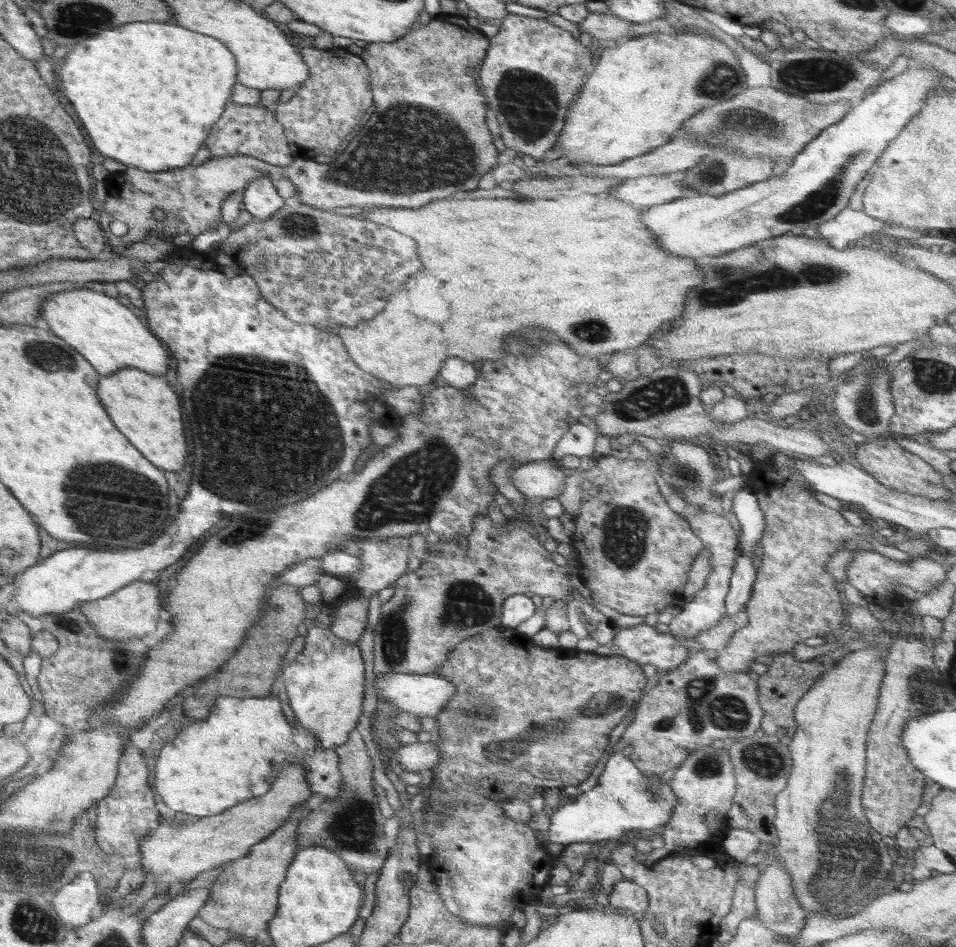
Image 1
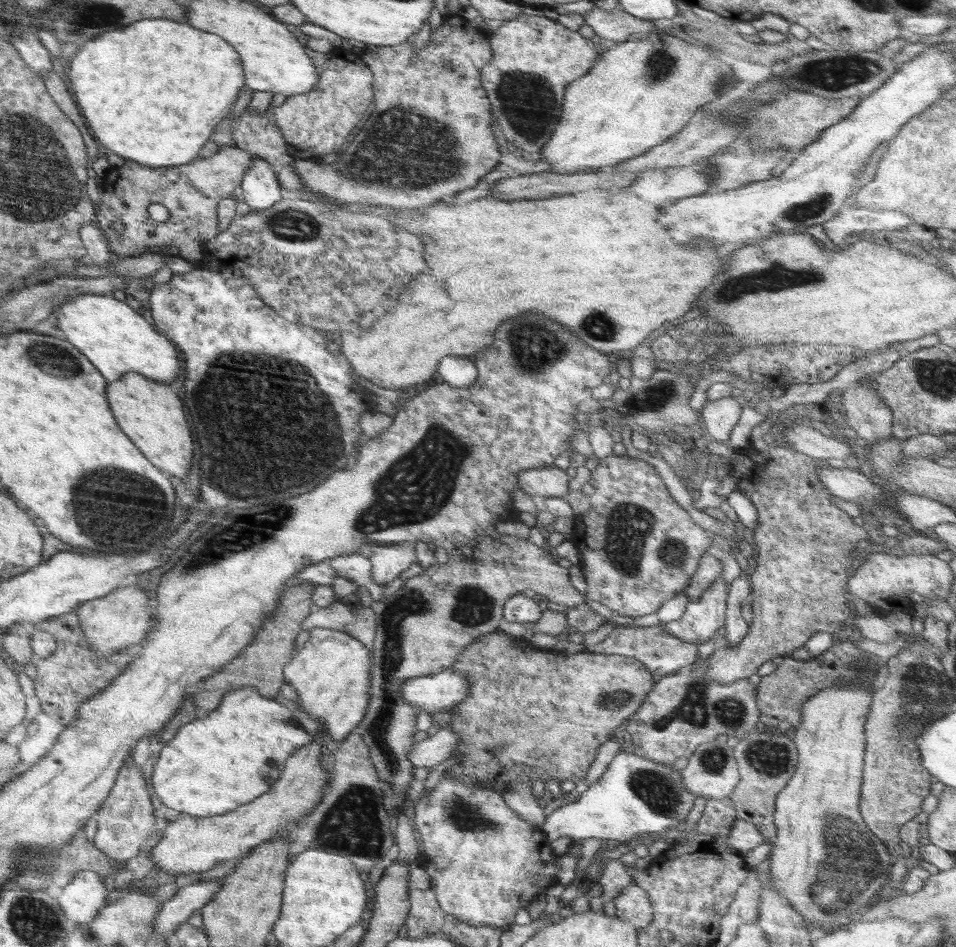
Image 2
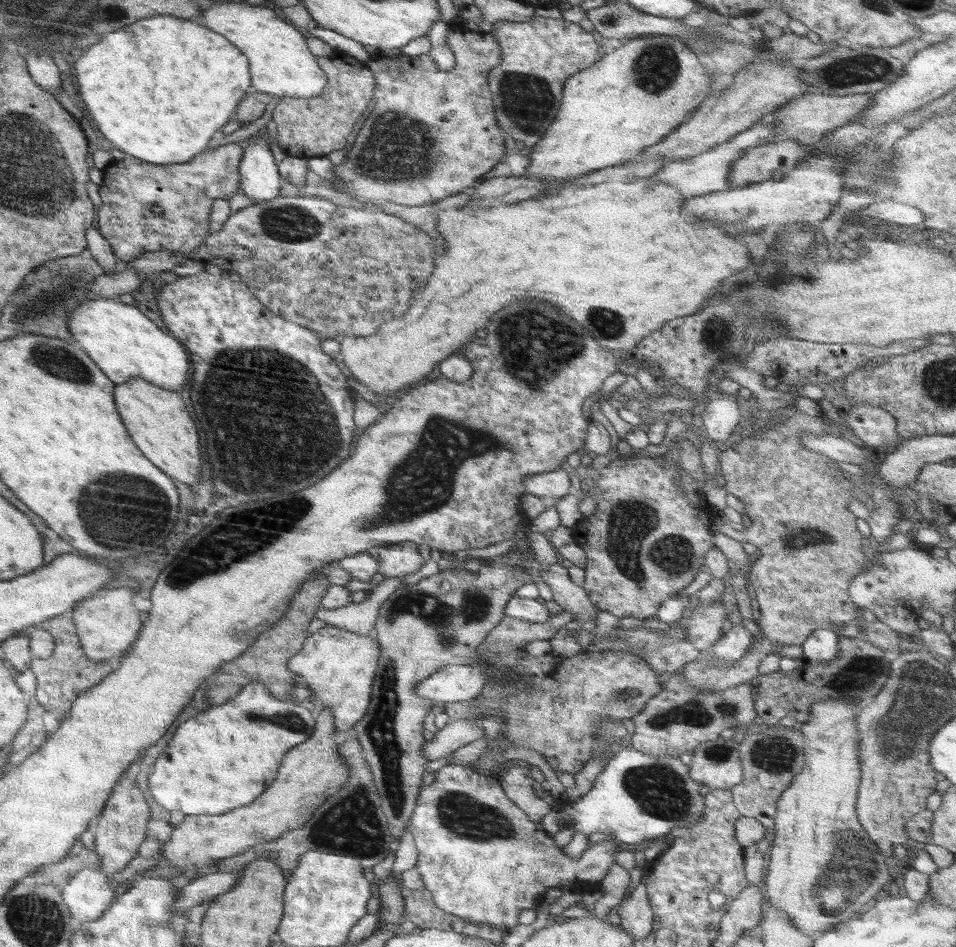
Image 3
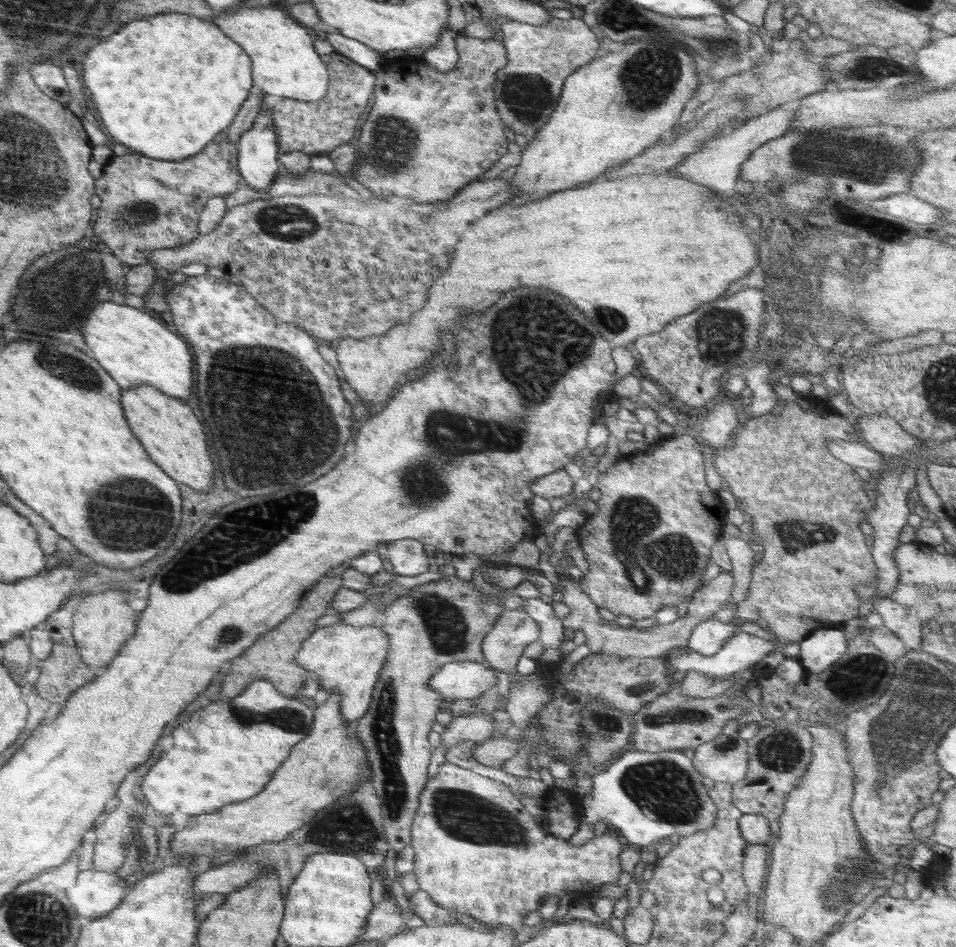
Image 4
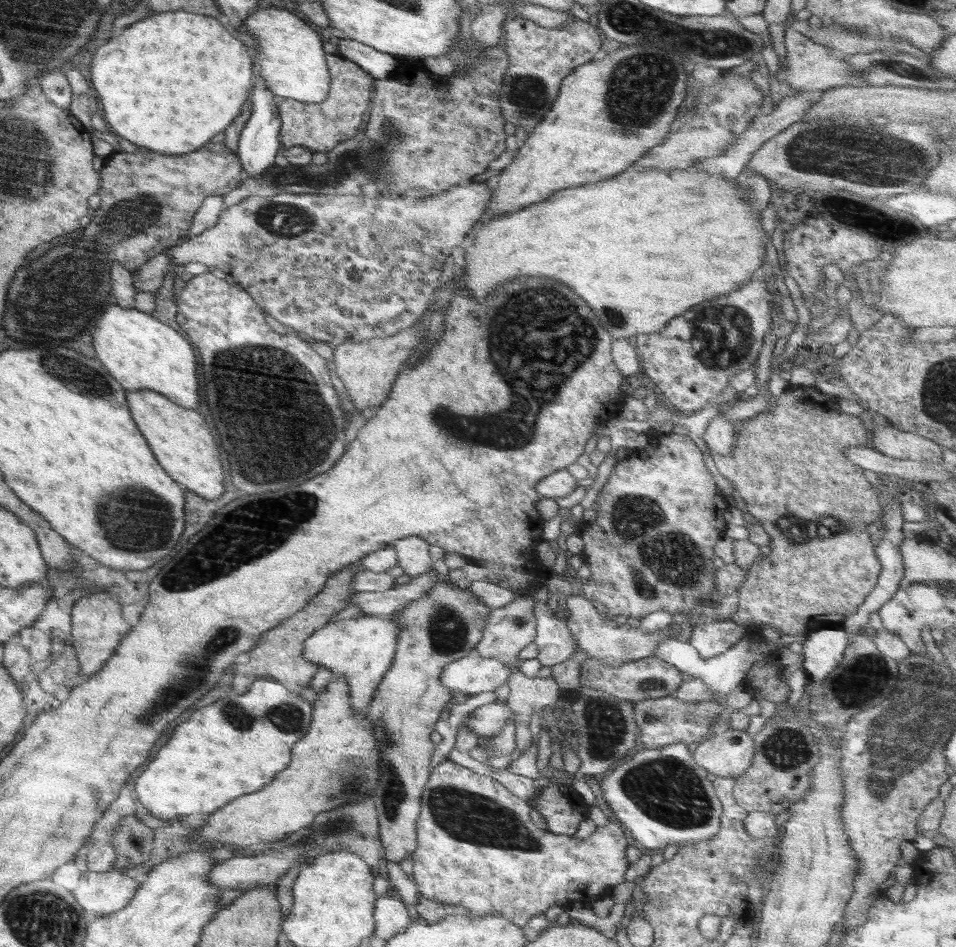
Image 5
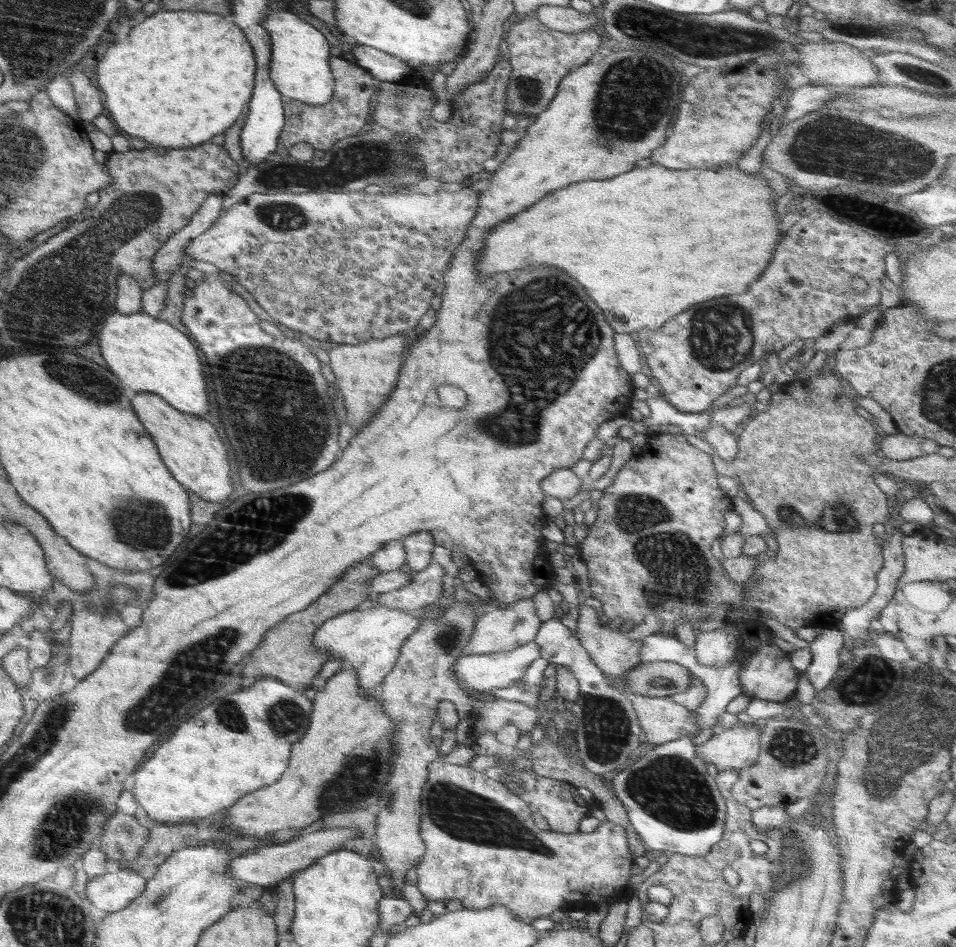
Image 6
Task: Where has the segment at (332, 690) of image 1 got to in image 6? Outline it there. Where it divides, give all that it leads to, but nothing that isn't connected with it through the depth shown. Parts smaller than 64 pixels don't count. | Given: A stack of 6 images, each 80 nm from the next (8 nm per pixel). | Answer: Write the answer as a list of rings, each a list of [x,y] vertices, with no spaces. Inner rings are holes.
[[[386,607],[348,610],[329,618],[314,634],[313,645],[317,650],[325,650],[328,659],[339,658],[343,668],[351,666],[356,671],[361,690],[367,692],[366,695],[373,695],[396,664],[401,644],[418,630],[418,615],[416,611]]]

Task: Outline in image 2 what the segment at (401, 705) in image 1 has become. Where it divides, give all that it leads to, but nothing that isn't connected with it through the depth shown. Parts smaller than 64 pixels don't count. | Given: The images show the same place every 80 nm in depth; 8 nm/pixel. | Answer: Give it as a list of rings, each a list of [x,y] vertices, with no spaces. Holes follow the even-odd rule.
[[[449,667],[436,674],[409,678],[399,692],[405,703],[426,713],[435,714],[454,708],[469,695],[469,682],[463,674]]]

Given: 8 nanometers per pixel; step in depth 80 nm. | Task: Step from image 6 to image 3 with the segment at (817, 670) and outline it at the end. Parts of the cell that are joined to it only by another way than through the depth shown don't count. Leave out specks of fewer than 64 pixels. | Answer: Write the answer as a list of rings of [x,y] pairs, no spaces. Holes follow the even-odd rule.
[[[818,629],[801,645],[804,650],[803,662],[808,665],[825,663],[840,654],[842,636],[832,630]]]

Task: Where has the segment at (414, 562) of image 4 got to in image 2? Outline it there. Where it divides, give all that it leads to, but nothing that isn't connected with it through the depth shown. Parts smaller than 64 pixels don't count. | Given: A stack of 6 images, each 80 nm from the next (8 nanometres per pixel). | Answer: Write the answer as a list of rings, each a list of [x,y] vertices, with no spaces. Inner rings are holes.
[[[412,541],[374,544],[372,554],[368,556],[372,565],[372,581],[382,587],[399,578],[411,564],[418,562],[414,546]]]

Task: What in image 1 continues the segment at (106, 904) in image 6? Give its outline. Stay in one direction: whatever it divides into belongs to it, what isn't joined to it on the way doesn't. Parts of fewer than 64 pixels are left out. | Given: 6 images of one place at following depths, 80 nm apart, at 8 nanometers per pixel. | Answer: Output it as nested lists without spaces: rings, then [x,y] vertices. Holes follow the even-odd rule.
[[[82,872],[68,885],[55,892],[50,899],[51,905],[66,927],[74,929],[89,924],[92,910],[98,906],[100,900],[98,887],[93,874]]]

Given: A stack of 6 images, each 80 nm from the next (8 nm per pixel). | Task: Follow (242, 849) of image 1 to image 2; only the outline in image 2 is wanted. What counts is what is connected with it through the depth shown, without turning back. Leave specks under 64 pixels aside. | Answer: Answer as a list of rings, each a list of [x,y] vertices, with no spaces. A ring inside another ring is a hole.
[[[322,724],[312,743],[301,746],[290,755],[270,790],[253,801],[223,815],[195,817],[182,813],[177,820],[168,821],[162,837],[149,855],[154,867],[173,875],[207,871],[226,859],[245,857],[255,846],[275,839],[280,832],[296,826],[321,801],[330,782],[330,769],[323,768],[319,763],[326,735]]]

